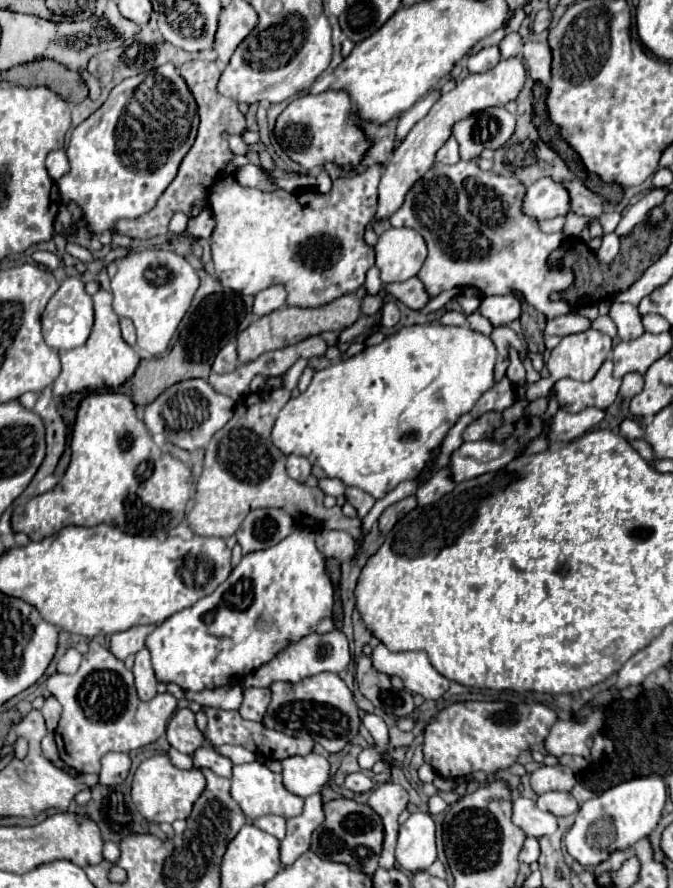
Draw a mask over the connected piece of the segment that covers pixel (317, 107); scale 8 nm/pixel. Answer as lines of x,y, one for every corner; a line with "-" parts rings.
327,89
319,95
303,95
287,105
287,109
279,115
275,135
283,151
303,165
305,169
323,167
325,163
333,163
345,171
359,167
365,153
371,147
369,137
353,121
355,113
351,107
351,97
347,91

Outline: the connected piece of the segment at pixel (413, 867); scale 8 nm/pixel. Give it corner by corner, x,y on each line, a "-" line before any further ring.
413,813
399,829
397,863
405,871
425,871
437,859
435,851
435,823
429,813

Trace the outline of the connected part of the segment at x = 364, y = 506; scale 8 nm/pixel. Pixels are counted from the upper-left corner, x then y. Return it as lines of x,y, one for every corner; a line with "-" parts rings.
347,487
345,497
347,497
347,501
357,509
359,517
365,517
367,511
369,511
369,509
373,507
373,503
375,503
375,499
369,497
369,493
365,493
365,491
361,491
361,489
355,489
355,487

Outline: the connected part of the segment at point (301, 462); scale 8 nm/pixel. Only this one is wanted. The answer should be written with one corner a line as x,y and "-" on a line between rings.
289,455
289,457
287,457
287,473
289,473
289,477
293,477
295,481
305,483
307,477
311,475
311,463
309,463
305,457

